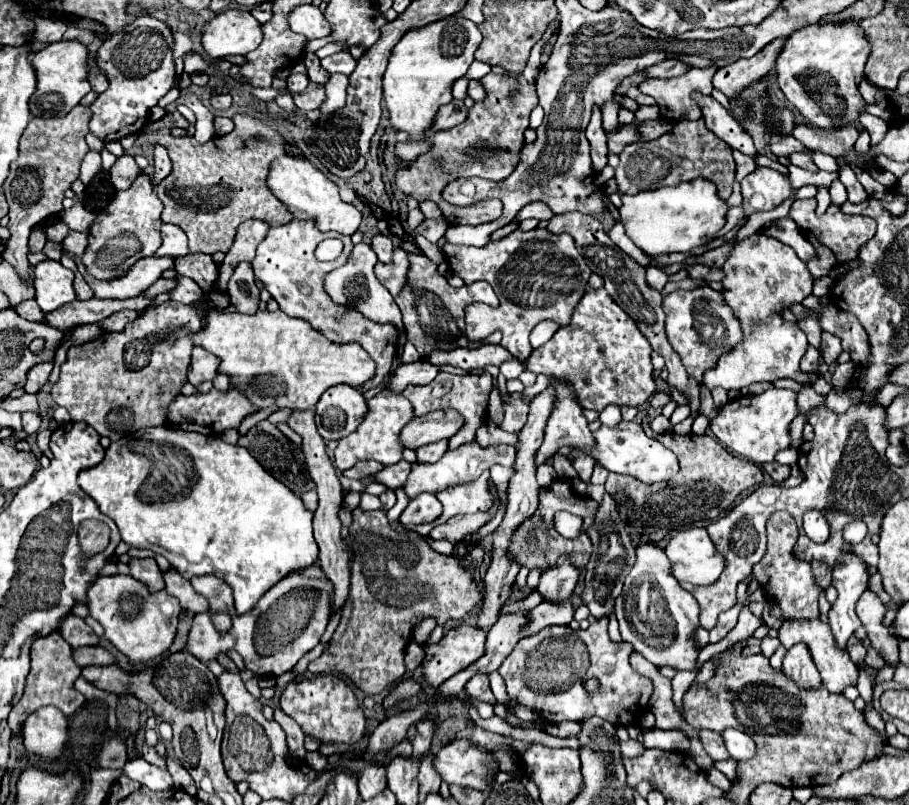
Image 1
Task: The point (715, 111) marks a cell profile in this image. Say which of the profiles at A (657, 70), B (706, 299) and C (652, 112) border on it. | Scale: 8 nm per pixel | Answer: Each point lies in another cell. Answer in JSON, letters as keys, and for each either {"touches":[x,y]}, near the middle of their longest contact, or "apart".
{"A":"apart","B":"apart","C":"apart"}

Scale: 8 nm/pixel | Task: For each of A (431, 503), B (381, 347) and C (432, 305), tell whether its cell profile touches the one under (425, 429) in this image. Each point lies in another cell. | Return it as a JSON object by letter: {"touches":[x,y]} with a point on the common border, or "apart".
{"A":"apart","B":"apart","C":"apart"}

